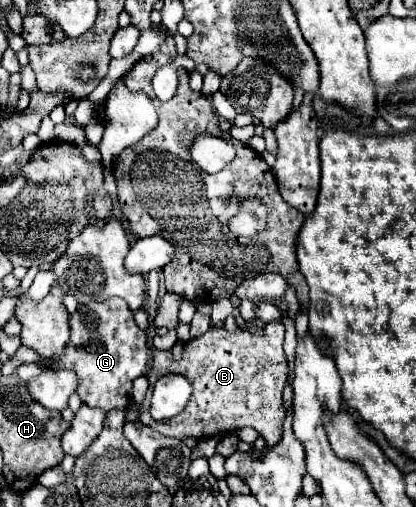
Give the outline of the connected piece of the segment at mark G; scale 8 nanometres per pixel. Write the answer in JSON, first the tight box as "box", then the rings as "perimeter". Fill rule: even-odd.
{"box":[50,298,152,412],"perimeter":[[[120,298],[104,302],[88,302],[70,316],[72,336],[62,356],[50,358],[52,368],[68,368],[78,376],[78,396],[88,406],[98,406],[104,412],[114,408],[126,410],[132,402],[132,380],[146,374],[152,350],[146,332],[136,326],[132,310]]]}

